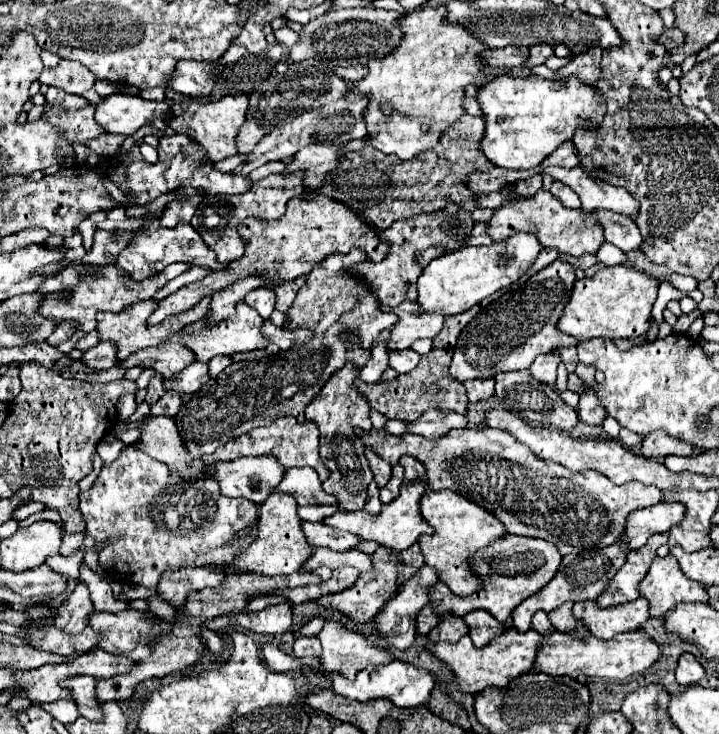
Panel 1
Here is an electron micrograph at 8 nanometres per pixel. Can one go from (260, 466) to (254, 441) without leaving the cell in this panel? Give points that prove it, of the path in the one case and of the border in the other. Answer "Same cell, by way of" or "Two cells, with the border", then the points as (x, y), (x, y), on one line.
Two cells, with the border (210, 465), (217, 462), (233, 461), (238, 459), (238, 457), (272, 454), (288, 469)

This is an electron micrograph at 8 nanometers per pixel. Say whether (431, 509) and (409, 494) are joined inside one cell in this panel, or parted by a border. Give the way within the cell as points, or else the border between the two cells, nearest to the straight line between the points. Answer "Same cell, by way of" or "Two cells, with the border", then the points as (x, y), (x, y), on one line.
Two cells, with the border (419, 542), (419, 538), (422, 535), (433, 532), (433, 527), (423, 518), (422, 512), (419, 510), (419, 500), (422, 500), (422, 497), (430, 490)

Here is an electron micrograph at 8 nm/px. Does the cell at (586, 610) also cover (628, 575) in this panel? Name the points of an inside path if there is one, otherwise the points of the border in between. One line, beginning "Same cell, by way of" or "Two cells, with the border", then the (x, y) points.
Two cells, with the border (597, 600), (600, 607), (606, 608), (635, 601), (641, 596)

